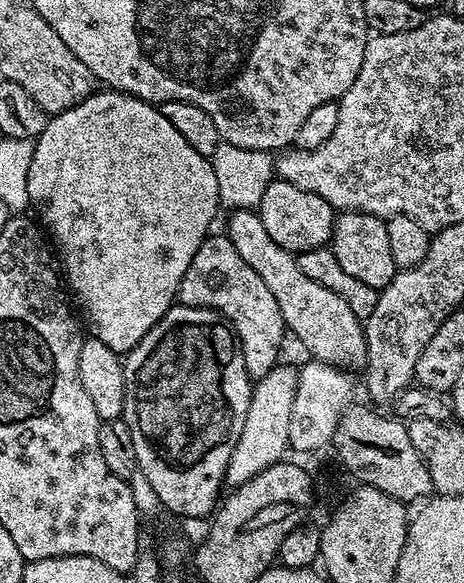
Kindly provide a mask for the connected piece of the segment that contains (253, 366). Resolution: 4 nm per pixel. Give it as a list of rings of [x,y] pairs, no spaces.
[[[209,234],[202,245],[198,245],[198,253],[194,253],[194,261],[190,261],[190,269],[186,269],[180,282],[178,299],[183,306],[206,307],[216,312],[236,332],[246,361],[246,373],[255,381],[266,377],[281,358],[280,346],[286,336],[282,309],[278,309],[278,301],[274,301],[270,289],[266,289],[262,277],[238,257],[227,234],[216,234]]]

